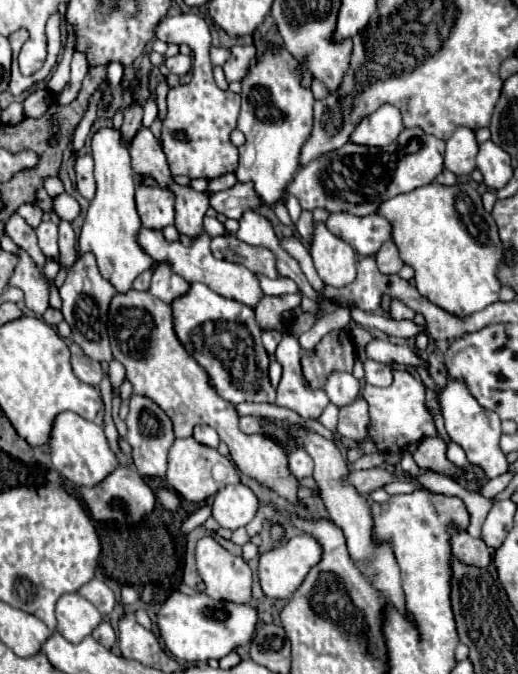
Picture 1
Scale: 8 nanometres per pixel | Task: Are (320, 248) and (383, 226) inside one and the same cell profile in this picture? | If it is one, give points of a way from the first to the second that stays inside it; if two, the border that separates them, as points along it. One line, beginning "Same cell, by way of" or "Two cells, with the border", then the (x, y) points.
Two cells, with the border (324, 223), (333, 235), (340, 237), (345, 243), (351, 245), (358, 253), (359, 258)

